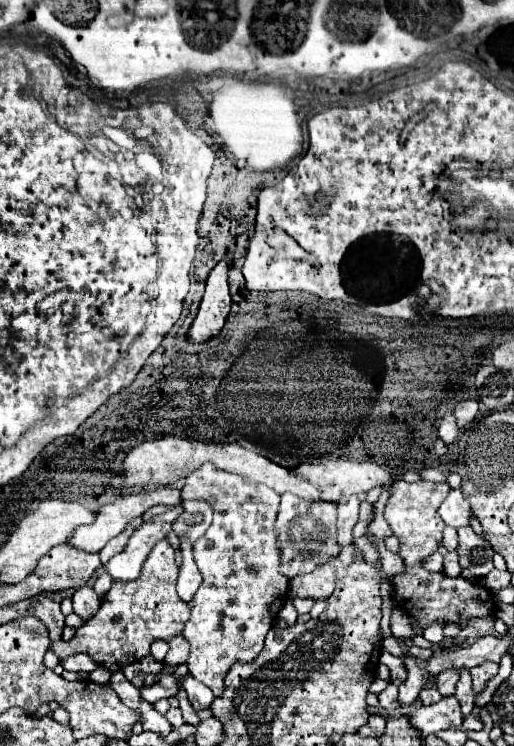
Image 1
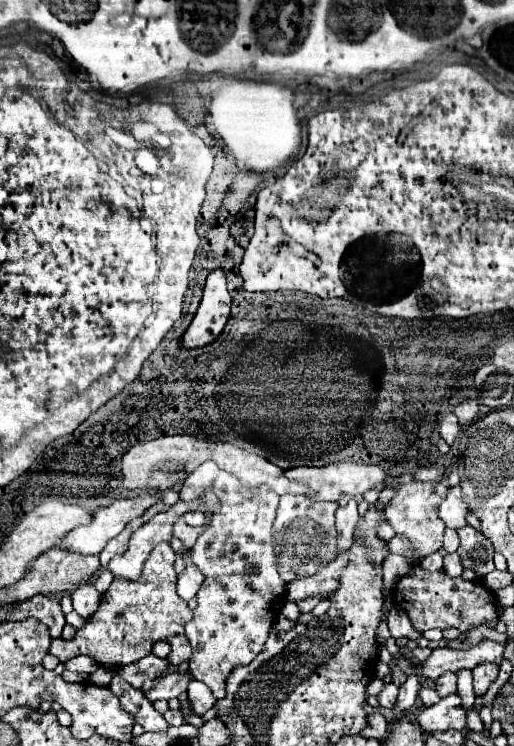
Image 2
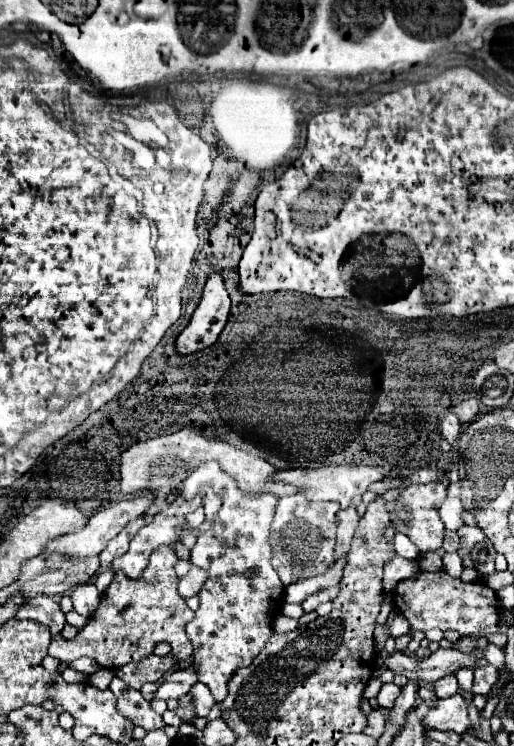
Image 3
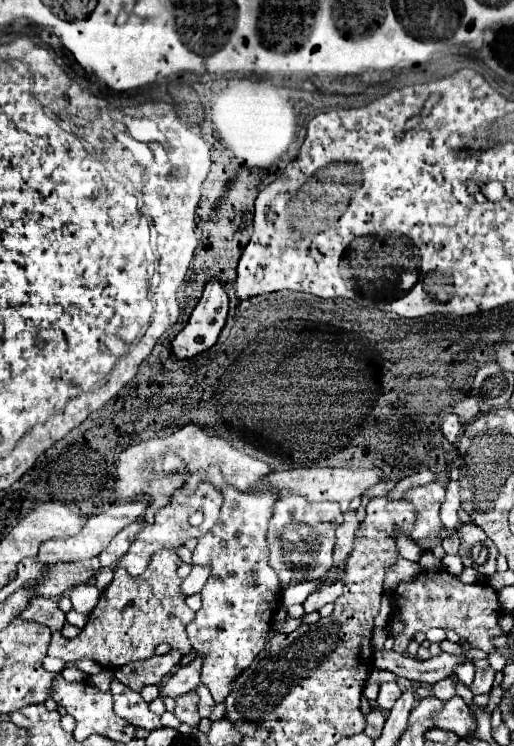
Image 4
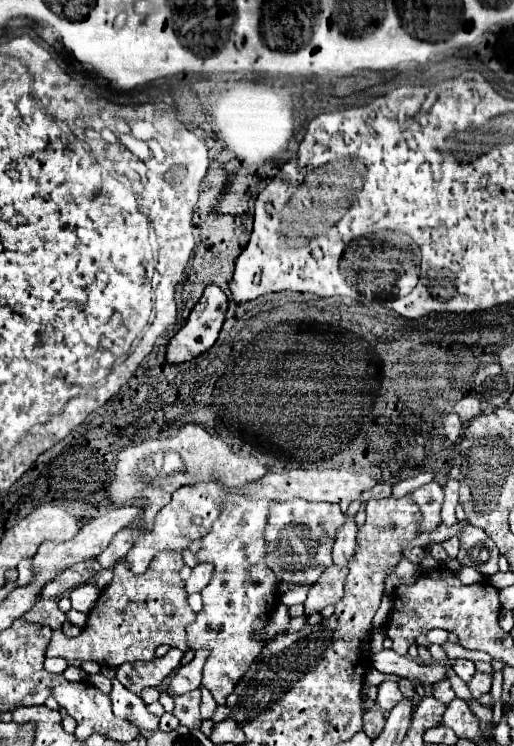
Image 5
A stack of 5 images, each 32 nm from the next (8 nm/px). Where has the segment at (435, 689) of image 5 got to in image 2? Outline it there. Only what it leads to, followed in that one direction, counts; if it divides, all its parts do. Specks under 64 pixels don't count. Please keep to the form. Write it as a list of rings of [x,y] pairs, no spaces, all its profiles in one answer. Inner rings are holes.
[[[446,672],[444,676],[440,676],[436,680],[436,692],[444,698],[456,692],[456,674],[454,672]]]

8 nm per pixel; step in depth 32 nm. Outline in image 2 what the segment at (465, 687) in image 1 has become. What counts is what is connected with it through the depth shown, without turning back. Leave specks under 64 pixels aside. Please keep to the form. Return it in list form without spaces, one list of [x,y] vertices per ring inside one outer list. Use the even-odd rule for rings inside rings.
[[[460,670],[458,672],[458,696],[464,702],[464,708],[470,710],[474,706],[474,690],[472,690],[472,670]]]

